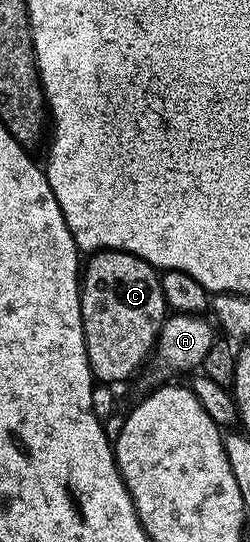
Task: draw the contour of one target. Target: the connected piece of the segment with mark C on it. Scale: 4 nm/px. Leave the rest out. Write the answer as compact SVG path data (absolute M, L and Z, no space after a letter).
M96 251L87 259L80 275L84 345L95 380L118 385L145 361L146 335L157 337L166 323L162 280L152 264L127 251Z

